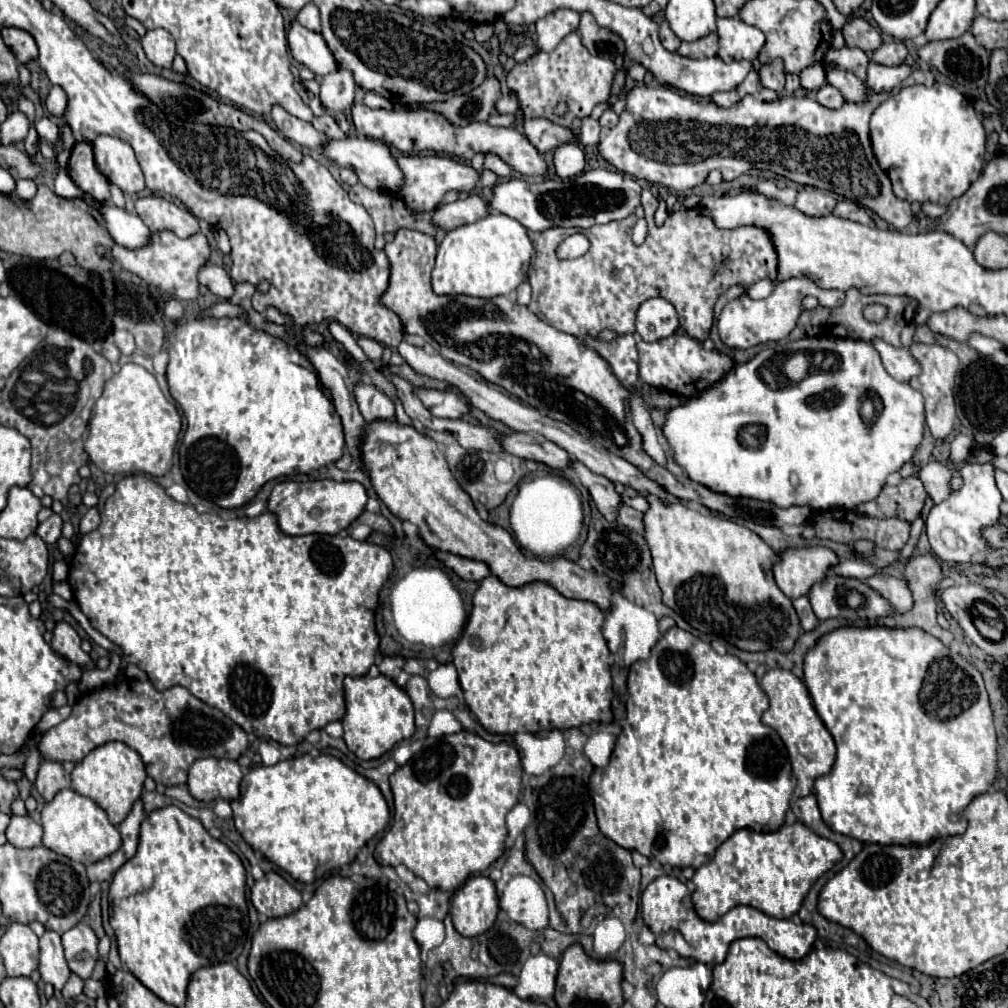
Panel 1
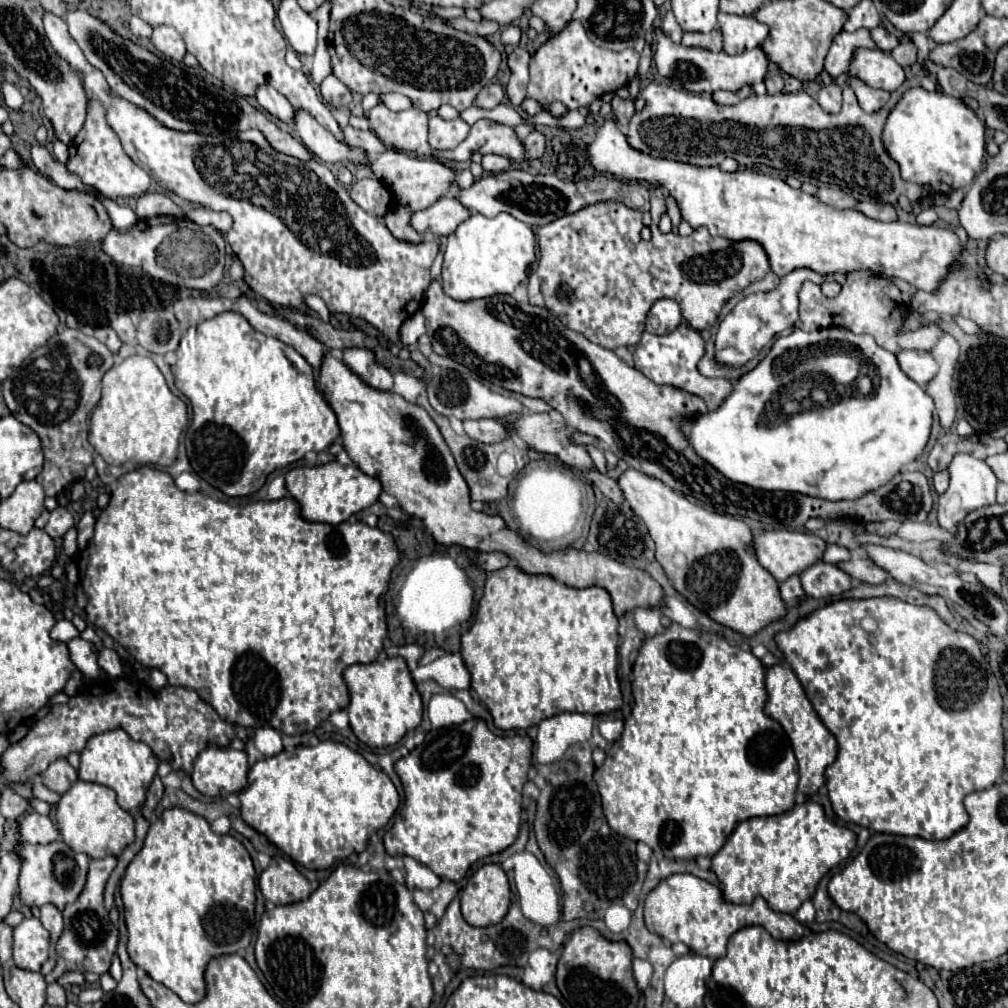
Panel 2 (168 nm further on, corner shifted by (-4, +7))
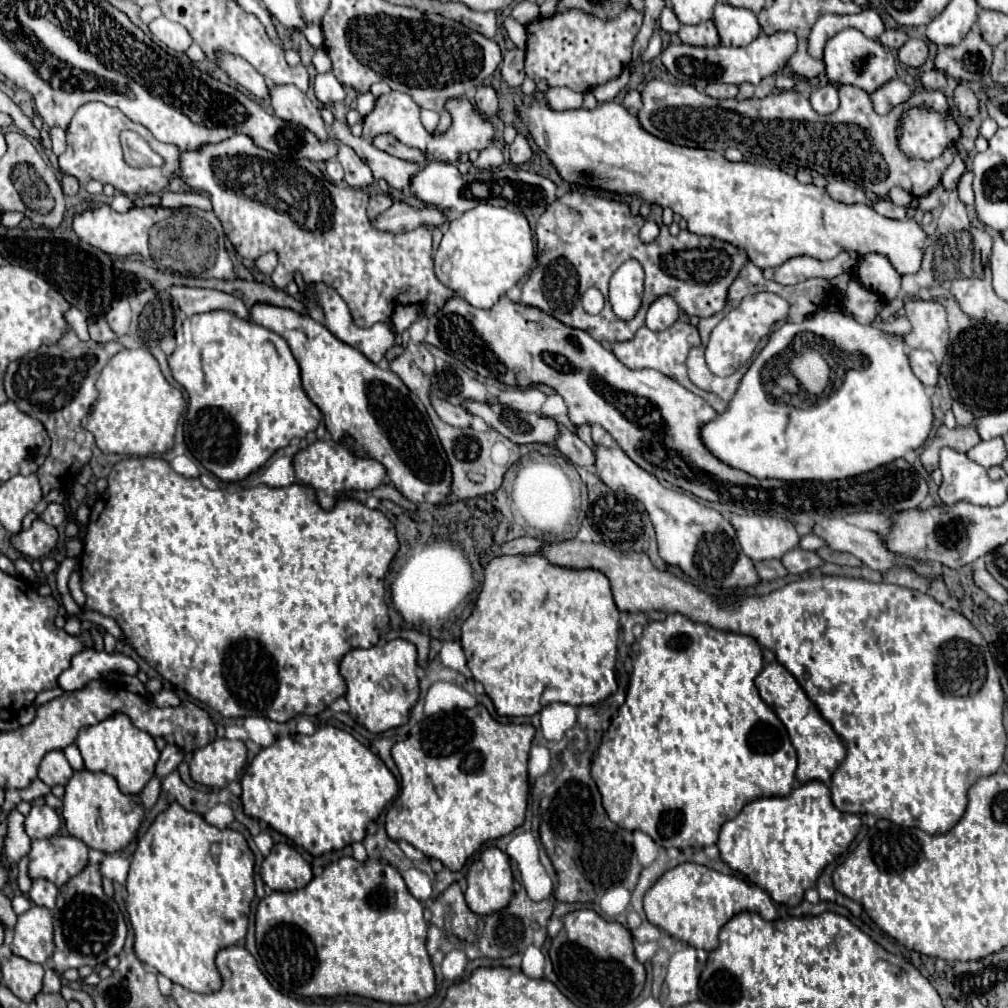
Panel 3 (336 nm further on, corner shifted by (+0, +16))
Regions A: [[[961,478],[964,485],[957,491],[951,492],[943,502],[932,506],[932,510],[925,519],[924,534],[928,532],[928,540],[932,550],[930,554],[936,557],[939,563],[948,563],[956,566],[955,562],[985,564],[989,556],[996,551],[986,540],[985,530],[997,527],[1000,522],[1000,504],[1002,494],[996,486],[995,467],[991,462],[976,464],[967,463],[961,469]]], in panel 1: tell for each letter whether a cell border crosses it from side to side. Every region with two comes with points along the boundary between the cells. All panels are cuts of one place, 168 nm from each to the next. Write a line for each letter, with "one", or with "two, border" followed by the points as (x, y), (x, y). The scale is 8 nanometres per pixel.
A: one

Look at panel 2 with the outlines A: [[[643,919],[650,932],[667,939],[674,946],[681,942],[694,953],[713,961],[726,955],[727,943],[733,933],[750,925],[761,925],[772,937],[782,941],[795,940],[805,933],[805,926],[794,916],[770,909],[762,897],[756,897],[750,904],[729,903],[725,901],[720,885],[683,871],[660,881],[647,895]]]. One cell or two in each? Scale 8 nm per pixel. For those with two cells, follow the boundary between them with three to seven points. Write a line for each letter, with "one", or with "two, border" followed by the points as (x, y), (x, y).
A: one

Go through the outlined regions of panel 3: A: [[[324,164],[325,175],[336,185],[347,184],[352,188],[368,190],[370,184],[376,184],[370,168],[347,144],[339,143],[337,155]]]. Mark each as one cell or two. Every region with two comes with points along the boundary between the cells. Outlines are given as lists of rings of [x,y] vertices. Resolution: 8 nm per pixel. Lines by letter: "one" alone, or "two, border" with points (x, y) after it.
A: two, border (336, 156), (342, 168), (342, 180), (344, 183)

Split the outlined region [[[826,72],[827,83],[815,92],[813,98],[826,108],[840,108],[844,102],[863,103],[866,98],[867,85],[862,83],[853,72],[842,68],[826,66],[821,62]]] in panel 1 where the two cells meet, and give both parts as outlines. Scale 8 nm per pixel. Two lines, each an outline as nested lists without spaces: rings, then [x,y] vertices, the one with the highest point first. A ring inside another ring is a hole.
[[[821,62],[821,66],[826,72],[827,83],[838,88],[847,102],[863,103],[865,101],[867,85],[862,83],[853,72],[835,67],[835,65],[826,66],[824,62]]]
[[[830,83],[823,84],[823,86],[815,92],[813,98],[816,99],[819,104],[822,104],[822,106],[832,109],[840,108],[844,102],[847,102],[838,88],[835,88]]]

